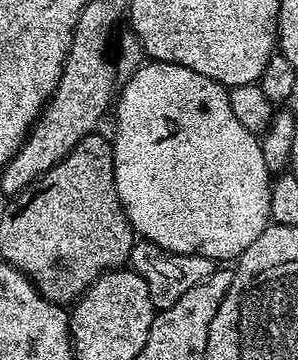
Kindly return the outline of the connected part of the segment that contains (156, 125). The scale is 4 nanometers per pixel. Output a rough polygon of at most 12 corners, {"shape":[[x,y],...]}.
{"shape":[[148,60],[113,105],[142,240],[216,263],[271,221],[228,86]]}

